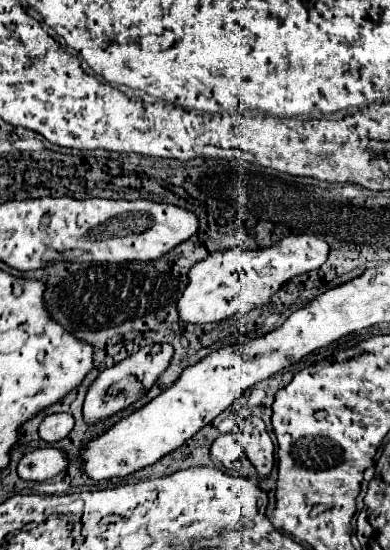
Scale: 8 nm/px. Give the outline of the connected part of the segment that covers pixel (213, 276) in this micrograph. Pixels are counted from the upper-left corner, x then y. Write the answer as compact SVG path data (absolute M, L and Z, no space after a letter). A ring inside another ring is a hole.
M291 235L263 251L229 249L215 253L189 271L189 285L179 299L179 315L187 323L215 323L239 311L251 311L265 305L291 277L319 269L327 253L329 245L315 235Z

